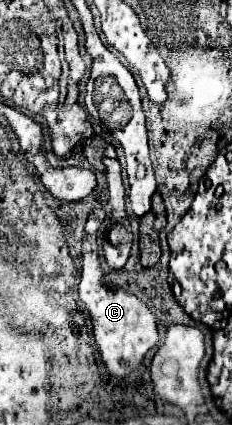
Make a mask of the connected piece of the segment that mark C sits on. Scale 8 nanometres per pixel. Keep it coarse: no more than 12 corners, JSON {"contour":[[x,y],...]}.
{"contour":[[105,211],[85,225],[79,299],[111,377],[159,343],[155,315],[111,291],[97,255]]}

